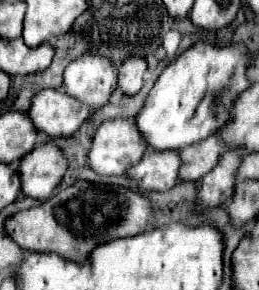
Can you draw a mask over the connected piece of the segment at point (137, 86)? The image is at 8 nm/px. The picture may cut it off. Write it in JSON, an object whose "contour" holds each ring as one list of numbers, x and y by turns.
{"contour":[[131,56,131,60,125,60,119,68,119,88,123,94,137,94,143,86,143,74,147,70,147,60,143,56]]}

